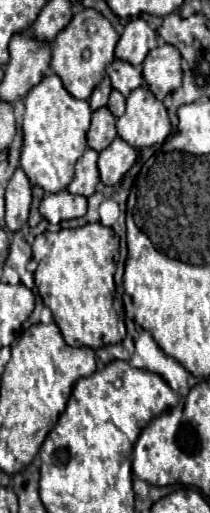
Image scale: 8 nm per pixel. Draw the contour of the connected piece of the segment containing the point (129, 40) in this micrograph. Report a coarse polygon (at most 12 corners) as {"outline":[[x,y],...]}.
{"outline":[[142,18],[130,20],[116,58],[140,68],[158,36]]}

